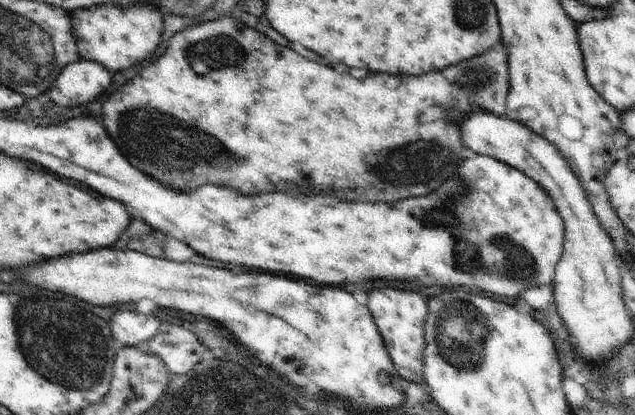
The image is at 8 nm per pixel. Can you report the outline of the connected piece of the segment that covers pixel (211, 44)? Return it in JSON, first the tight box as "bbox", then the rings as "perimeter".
{"bbox":[103,16,509,201],"perimeter":[[[229,16],[214,17],[205,19],[199,25],[193,25],[179,32],[169,43],[167,53],[159,57],[153,65],[143,69],[137,77],[127,81],[119,91],[115,91],[103,105],[103,125],[107,133],[111,135],[113,143],[117,149],[123,153],[123,157],[137,165],[139,171],[147,173],[149,177],[161,181],[161,185],[169,185],[171,189],[181,189],[189,193],[189,189],[197,189],[205,183],[211,185],[225,185],[231,189],[237,189],[239,193],[245,195],[257,195],[257,193],[327,193],[333,197],[341,197],[339,201],[403,201],[409,197],[421,197],[429,195],[435,189],[439,189],[449,177],[455,175],[458,167],[467,159],[461,157],[463,147],[463,137],[461,137],[461,121],[465,120],[470,114],[481,112],[487,109],[487,113],[503,117],[505,103],[509,95],[509,71],[507,71],[507,55],[503,51],[491,49],[489,53],[483,53],[469,61],[461,61],[453,67],[447,67],[439,73],[429,73],[425,77],[389,77],[383,73],[377,75],[367,75],[363,79],[355,79],[349,73],[337,73],[331,67],[317,65],[299,53],[295,53],[289,47],[277,45],[275,41],[269,39],[264,33],[245,25],[241,20]]]}

